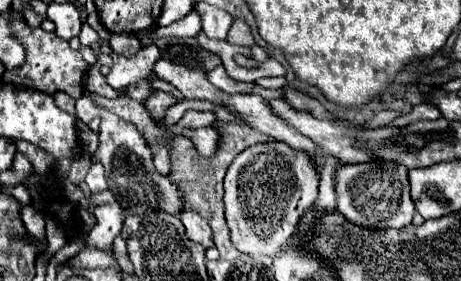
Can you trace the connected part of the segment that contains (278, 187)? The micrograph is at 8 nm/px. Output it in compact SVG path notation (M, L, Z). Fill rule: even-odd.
M260 143L248 147L230 163L224 191L232 245L248 255L274 255L296 235L300 219L314 205L318 173L306 153L294 151L284 143Z

